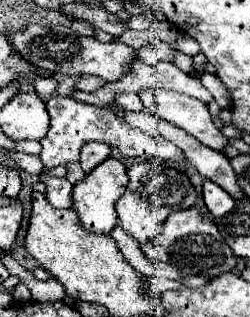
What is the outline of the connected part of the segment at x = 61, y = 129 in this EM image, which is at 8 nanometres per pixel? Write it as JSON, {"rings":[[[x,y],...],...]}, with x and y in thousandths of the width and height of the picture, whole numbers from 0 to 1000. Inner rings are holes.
{"rings":[[[216,300],[192,319],[192,356],[200,356],[200,407],[192,426],[160,445],[168,457],[168,508],[176,527],[224,527],[224,521],[264,521],[280,508],[312,508],[312,483],[328,470],[336,451],[360,445],[400,445],[424,451],[440,464],[472,464],[480,483],[496,495],[640,495],[656,508],[712,508],[712,514],[744,514],[744,489],[728,476],[712,476],[704,457],[688,457],[680,445],[648,438],[648,432],[600,432],[584,420],[568,420],[560,407],[528,401],[520,388],[496,388],[480,375],[480,363],[464,363],[440,338],[392,338],[392,331],[344,331],[320,319],[296,319],[280,306],[240,306]]]}

